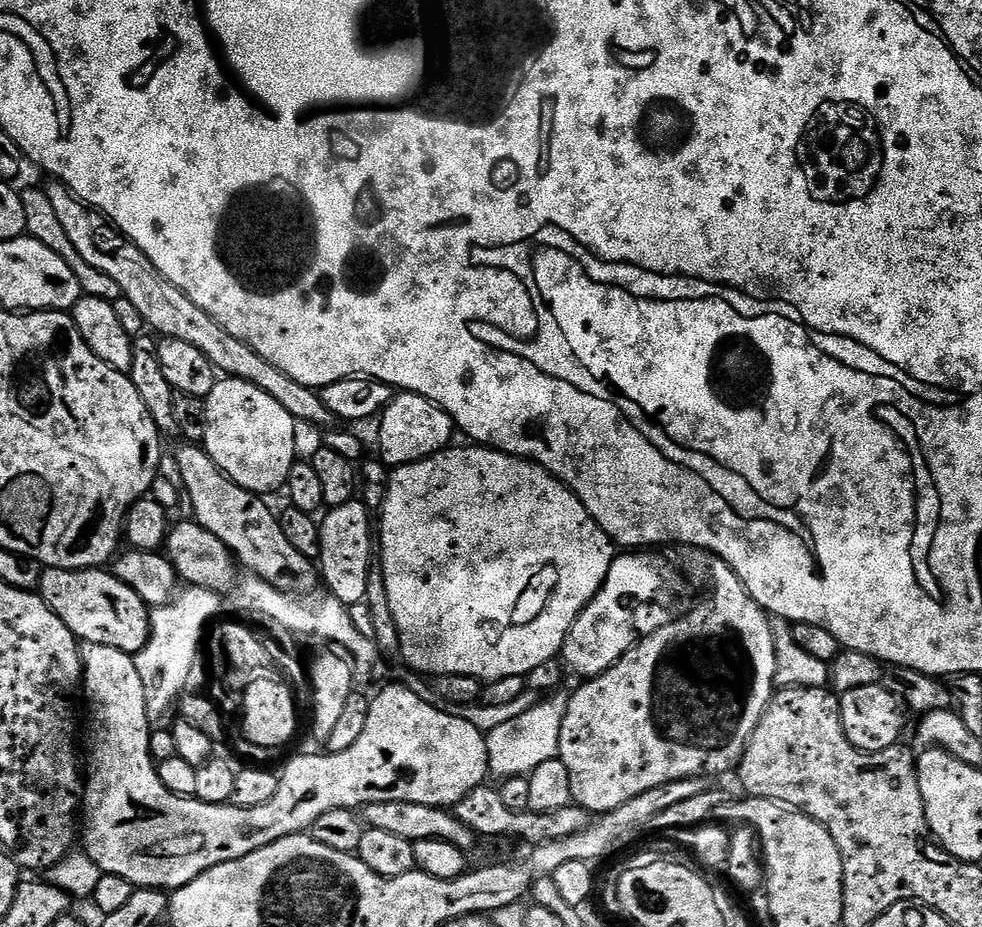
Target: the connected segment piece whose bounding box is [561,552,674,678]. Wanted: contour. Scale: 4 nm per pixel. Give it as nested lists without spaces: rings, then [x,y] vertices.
[[[624,552],[613,557],[607,578],[604,580],[598,594],[595,595],[582,614],[571,627],[570,634],[564,640],[561,648],[563,663],[582,678],[600,676],[610,669],[624,656],[626,646],[630,646],[632,636],[626,636],[626,614],[632,598],[648,600],[652,596],[668,590],[668,573],[673,565],[664,562],[652,552]]]

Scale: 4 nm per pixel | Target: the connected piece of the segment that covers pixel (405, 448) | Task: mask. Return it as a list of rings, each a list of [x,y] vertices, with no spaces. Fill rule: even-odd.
[[[402,392],[393,397],[388,407],[381,413],[380,458],[392,468],[414,461],[424,460],[451,445],[452,434],[456,432],[452,416],[446,414],[437,404],[416,392]]]

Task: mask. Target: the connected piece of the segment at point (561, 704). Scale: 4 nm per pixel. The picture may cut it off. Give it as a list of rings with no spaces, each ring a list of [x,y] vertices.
[[[552,694],[541,699],[540,703],[526,710],[526,714],[518,714],[506,726],[498,726],[498,730],[487,733],[488,767],[493,777],[527,776],[542,762],[550,762],[560,755],[560,735],[562,722],[566,718],[568,696]]]

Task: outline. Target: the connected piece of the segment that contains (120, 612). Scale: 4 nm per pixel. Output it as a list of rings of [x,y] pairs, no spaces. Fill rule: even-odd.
[[[50,568],[40,579],[38,595],[66,622],[68,629],[76,635],[77,640],[84,644],[97,644],[98,646],[110,646],[114,650],[122,650],[129,654],[140,652],[148,644],[152,637],[152,618],[147,604],[138,598],[126,582],[122,582],[115,574],[100,568]]]

